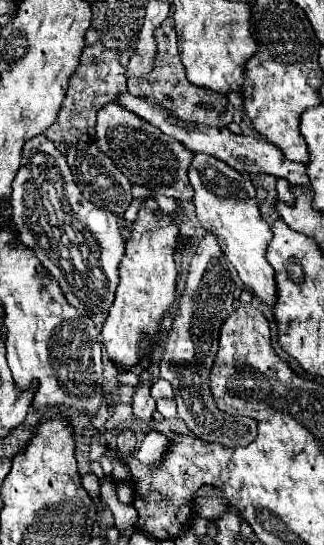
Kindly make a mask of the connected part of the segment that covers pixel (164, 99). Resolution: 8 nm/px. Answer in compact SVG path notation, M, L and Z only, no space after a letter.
M163 23L161 27L157 27L155 39L157 39L157 57L155 57L153 71L137 85L129 83L129 93L135 97L153 99L161 107L165 107L173 117L177 117L185 123L207 125L207 127L227 127L233 121L233 111L235 111L233 105L229 105L229 101L223 93L215 93L215 91L209 91L207 87L199 87L199 85L193 85L191 81L187 81L185 67L183 67L183 63L179 59L179 51L177 51L175 27Z

